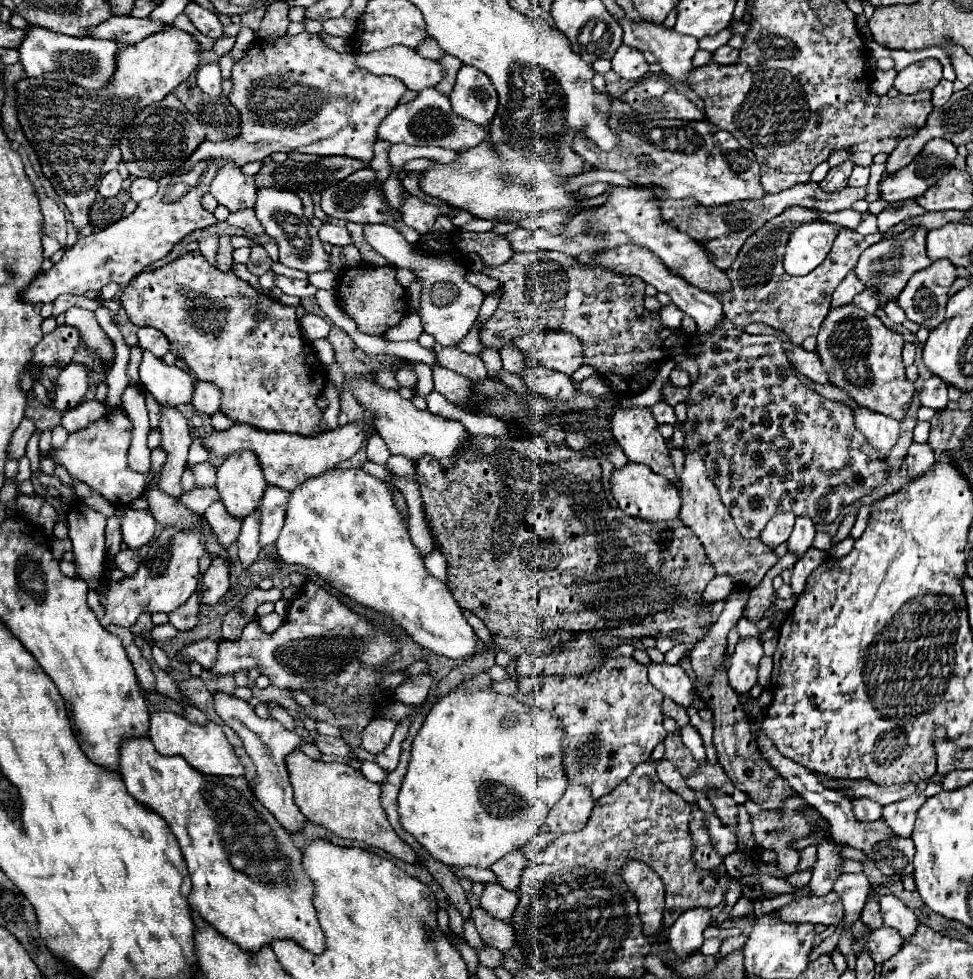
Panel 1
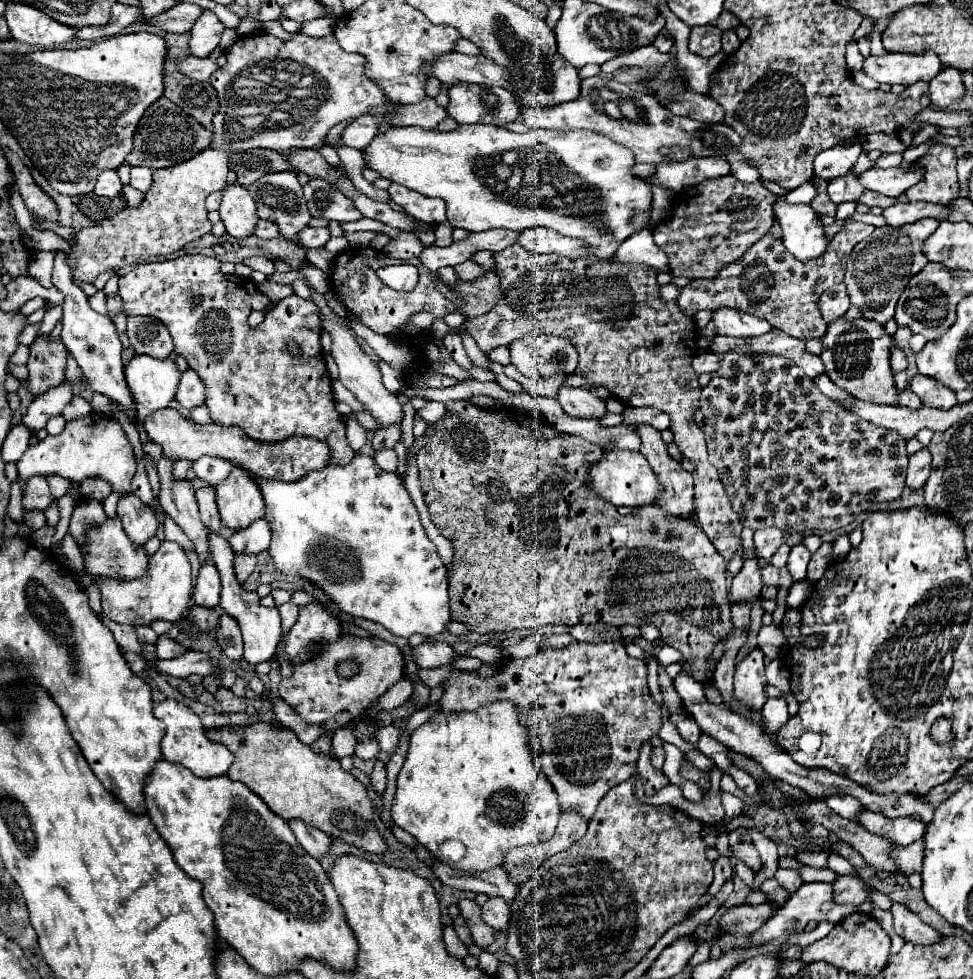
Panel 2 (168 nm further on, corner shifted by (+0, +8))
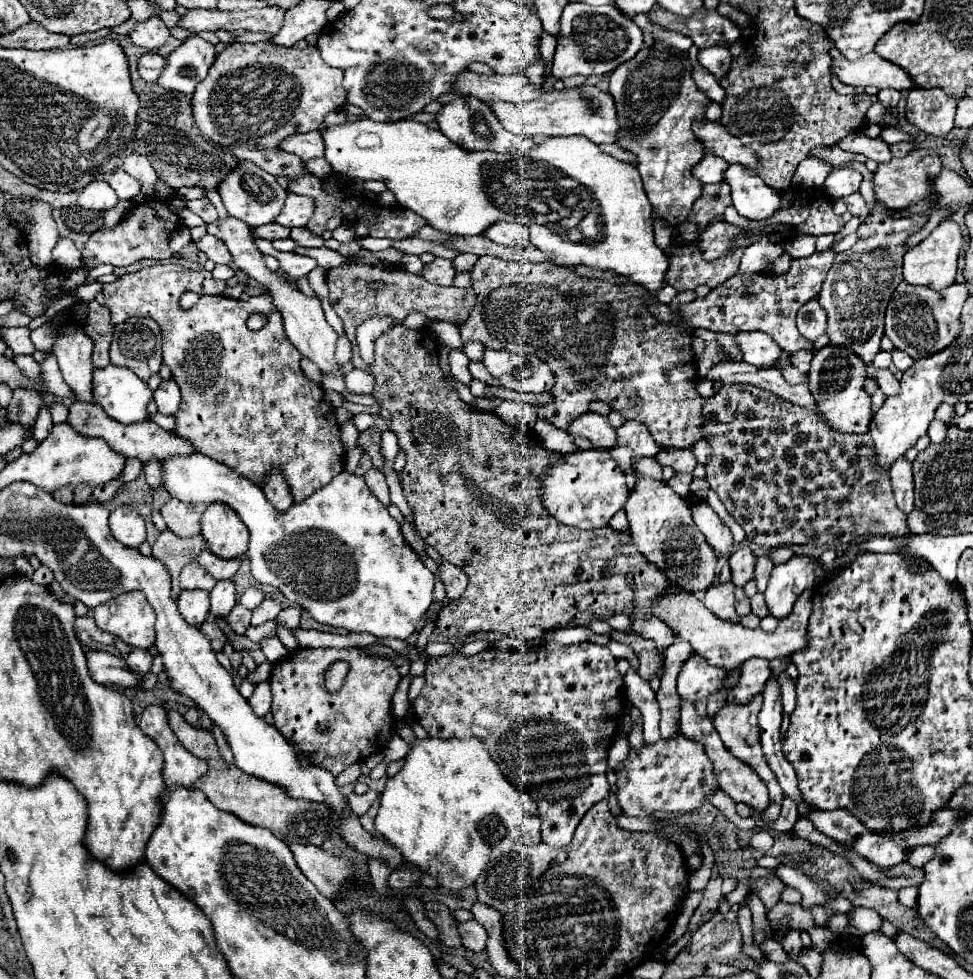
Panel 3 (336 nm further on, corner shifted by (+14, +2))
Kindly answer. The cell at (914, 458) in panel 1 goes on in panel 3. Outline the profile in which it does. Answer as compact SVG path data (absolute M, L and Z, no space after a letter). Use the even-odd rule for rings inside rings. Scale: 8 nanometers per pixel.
M899 458L891 468L891 488L895 494L895 502L899 510L909 514L913 510L913 472L911 462L905 458Z

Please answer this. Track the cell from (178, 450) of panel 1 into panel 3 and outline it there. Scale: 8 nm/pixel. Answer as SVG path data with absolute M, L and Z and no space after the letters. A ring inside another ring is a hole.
M191 560L189 566L183 568L179 582L181 582L181 588L183 588L183 590L207 590L207 592L211 592L213 586L215 586L215 578L209 576L209 574L197 564L197 560Z

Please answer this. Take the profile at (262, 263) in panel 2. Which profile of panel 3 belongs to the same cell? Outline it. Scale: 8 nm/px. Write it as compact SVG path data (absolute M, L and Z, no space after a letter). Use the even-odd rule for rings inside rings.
M205 234L205 236L201 236L199 240L193 240L193 244L195 244L203 254L207 254L207 258L211 258L211 260L217 262L217 264L229 264L229 262L231 262L231 256L229 256L229 250L225 248L225 244L221 244L221 240L217 240L217 238L211 236L211 234Z

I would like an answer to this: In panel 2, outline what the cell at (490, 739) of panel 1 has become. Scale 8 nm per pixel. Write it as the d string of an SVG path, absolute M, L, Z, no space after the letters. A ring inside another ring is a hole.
M509 700L479 706L479 710L473 712L437 712L411 734L407 758L397 776L391 818L451 868L465 872L489 870L501 864L511 848L549 840L555 832L561 812L559 800L547 776L539 772L535 760L537 754L531 752L531 744L527 742L527 726L521 722L521 712ZM451 838L461 840L467 848L465 856L457 862L447 860L439 852L439 846Z

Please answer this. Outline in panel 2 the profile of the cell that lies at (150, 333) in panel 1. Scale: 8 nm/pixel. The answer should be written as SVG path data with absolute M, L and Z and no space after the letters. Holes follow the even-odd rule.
M131 316L127 322L127 336L135 348L137 354L149 354L153 358L167 358L173 352L173 342L171 342L171 334L165 328L163 322L149 318L149 316Z

